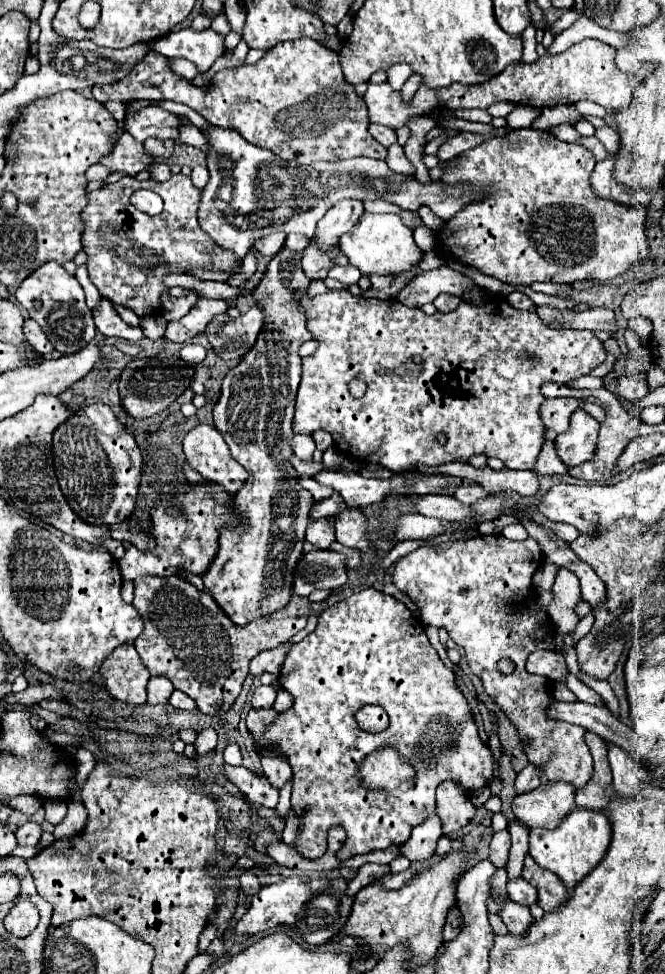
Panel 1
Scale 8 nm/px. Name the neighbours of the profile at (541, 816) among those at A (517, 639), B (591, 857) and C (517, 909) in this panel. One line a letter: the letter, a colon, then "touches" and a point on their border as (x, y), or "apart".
A: touches (560, 780)
B: touches (557, 824)
C: apart

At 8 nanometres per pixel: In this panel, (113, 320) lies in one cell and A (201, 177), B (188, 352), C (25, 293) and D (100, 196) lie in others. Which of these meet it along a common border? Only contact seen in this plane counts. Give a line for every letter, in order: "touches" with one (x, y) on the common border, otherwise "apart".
A: apart
B: apart
C: touches (93, 320)
D: touches (108, 299)

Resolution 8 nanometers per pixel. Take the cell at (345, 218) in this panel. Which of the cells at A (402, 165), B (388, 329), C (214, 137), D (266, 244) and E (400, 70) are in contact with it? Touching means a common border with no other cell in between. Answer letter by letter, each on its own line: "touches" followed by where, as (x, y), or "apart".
A: apart
B: apart
C: touches (331, 208)
D: apart
E: apart

